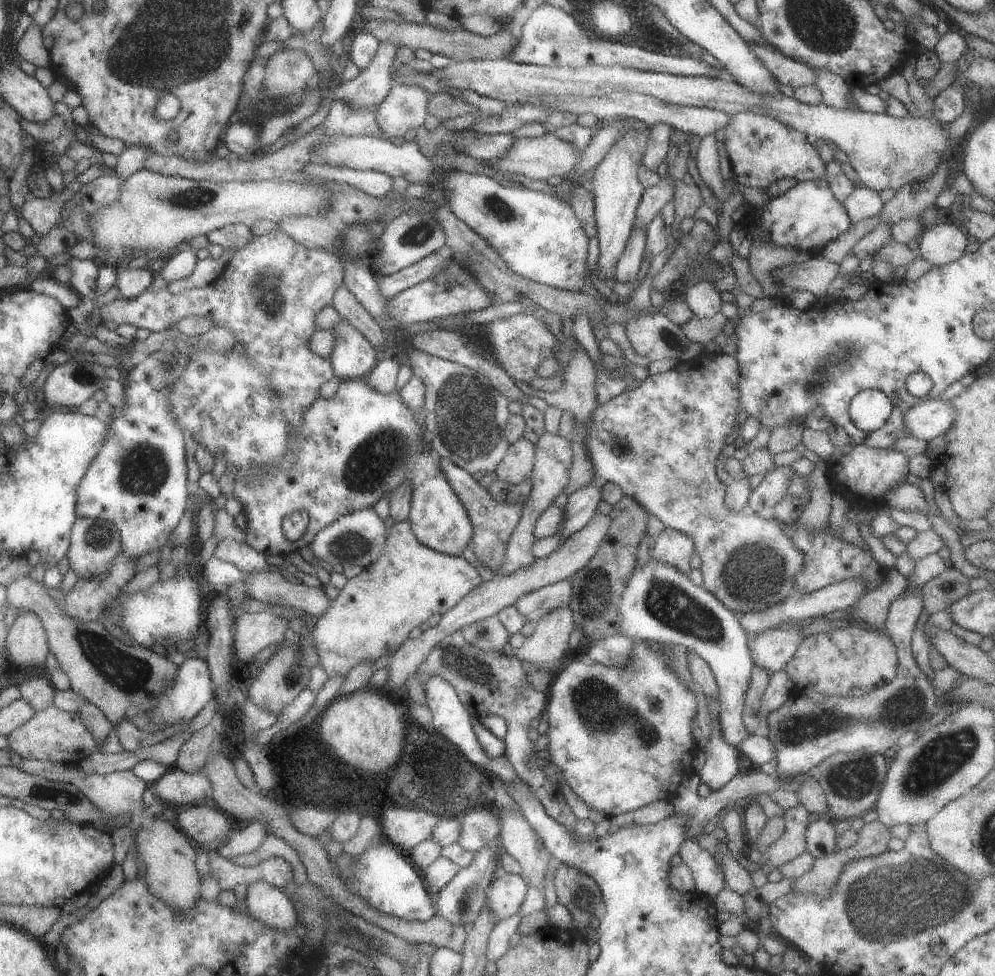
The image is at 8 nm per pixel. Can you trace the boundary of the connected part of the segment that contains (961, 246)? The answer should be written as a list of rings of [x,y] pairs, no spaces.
[[[935,224],[914,243],[918,254],[931,265],[945,265],[964,256],[970,238],[956,224]]]

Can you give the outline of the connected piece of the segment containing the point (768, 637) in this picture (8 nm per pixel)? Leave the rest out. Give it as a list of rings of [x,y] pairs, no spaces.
[[[790,625],[788,628],[768,629],[750,640],[753,661],[756,666],[769,675],[782,670],[796,654],[804,640],[802,626]]]

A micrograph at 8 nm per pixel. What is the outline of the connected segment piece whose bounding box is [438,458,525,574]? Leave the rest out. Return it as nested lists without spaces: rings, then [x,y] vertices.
[[[438,458],[441,462],[442,472],[458,495],[461,503],[466,507],[470,522],[473,526],[470,546],[476,555],[476,558],[486,568],[492,570],[490,573],[496,574],[496,571],[501,567],[503,558],[505,557],[508,541],[512,531],[517,527],[521,517],[521,510],[524,503],[518,505],[510,505],[494,499],[489,492],[478,483],[476,477],[469,472],[455,465],[452,461]]]

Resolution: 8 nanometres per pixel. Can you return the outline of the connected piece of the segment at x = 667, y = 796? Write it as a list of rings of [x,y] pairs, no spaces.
[[[635,640],[631,657],[624,662],[622,667],[606,666],[596,662],[594,664],[585,664],[582,660],[570,662],[564,670],[558,672],[555,676],[551,687],[547,693],[546,712],[548,712],[548,746],[541,754],[542,760],[547,764],[552,763],[558,766],[564,776],[566,784],[572,788],[572,792],[584,800],[590,808],[602,810],[606,816],[611,818],[630,811],[635,811],[642,806],[650,804],[655,800],[670,800],[677,791],[678,785],[682,779],[690,778],[696,774],[691,762],[696,756],[698,746],[692,736],[692,721],[696,714],[696,697],[694,690],[690,689],[682,679],[671,669],[667,657],[661,652],[656,651],[649,646],[647,642]]]

